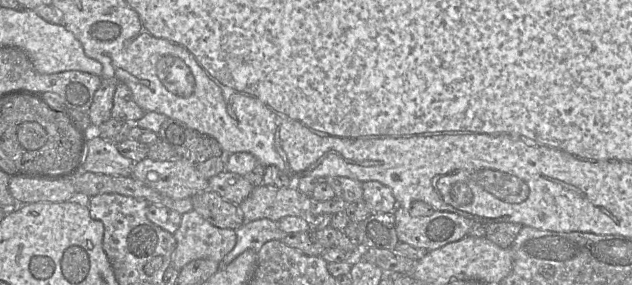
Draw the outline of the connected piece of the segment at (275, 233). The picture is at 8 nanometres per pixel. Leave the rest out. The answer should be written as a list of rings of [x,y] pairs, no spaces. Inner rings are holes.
[[[264,218],[252,222],[245,222],[240,228],[236,230],[236,244],[234,248],[223,258],[220,267],[225,267],[236,259],[240,254],[246,250],[253,250],[258,254],[261,247],[270,240],[281,240],[285,237],[286,233],[282,231],[278,223]]]

